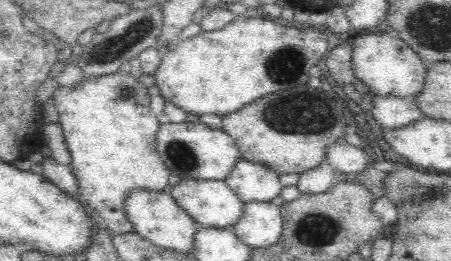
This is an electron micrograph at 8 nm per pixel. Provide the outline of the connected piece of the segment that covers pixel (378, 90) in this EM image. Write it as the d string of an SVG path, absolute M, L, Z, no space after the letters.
M385 29L376 34L352 34L351 38L354 76L369 88L369 93L374 96L398 96L415 100L425 86L428 71L428 66L423 64L417 52L405 44L403 39L391 37Z

